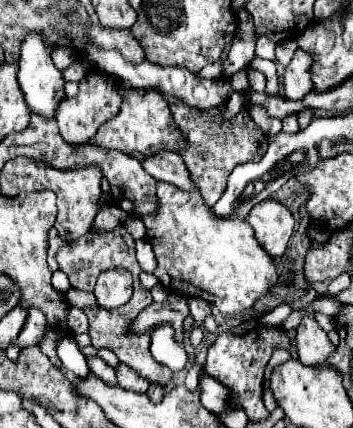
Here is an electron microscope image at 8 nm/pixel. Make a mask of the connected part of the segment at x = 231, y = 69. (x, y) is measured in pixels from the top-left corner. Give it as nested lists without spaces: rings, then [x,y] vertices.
[[[237,32],[233,38],[233,46],[229,50],[229,58],[225,64],[211,64],[205,66],[203,70],[197,72],[197,78],[201,76],[205,78],[221,78],[221,76],[231,76],[237,70],[243,70],[253,58],[255,58],[255,34],[245,34],[245,32]]]

